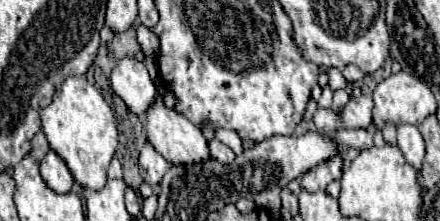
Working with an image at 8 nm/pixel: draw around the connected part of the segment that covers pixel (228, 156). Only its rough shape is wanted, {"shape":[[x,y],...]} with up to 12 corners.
{"shape":[[219,139],[207,141],[211,157],[231,163],[235,153]]}

